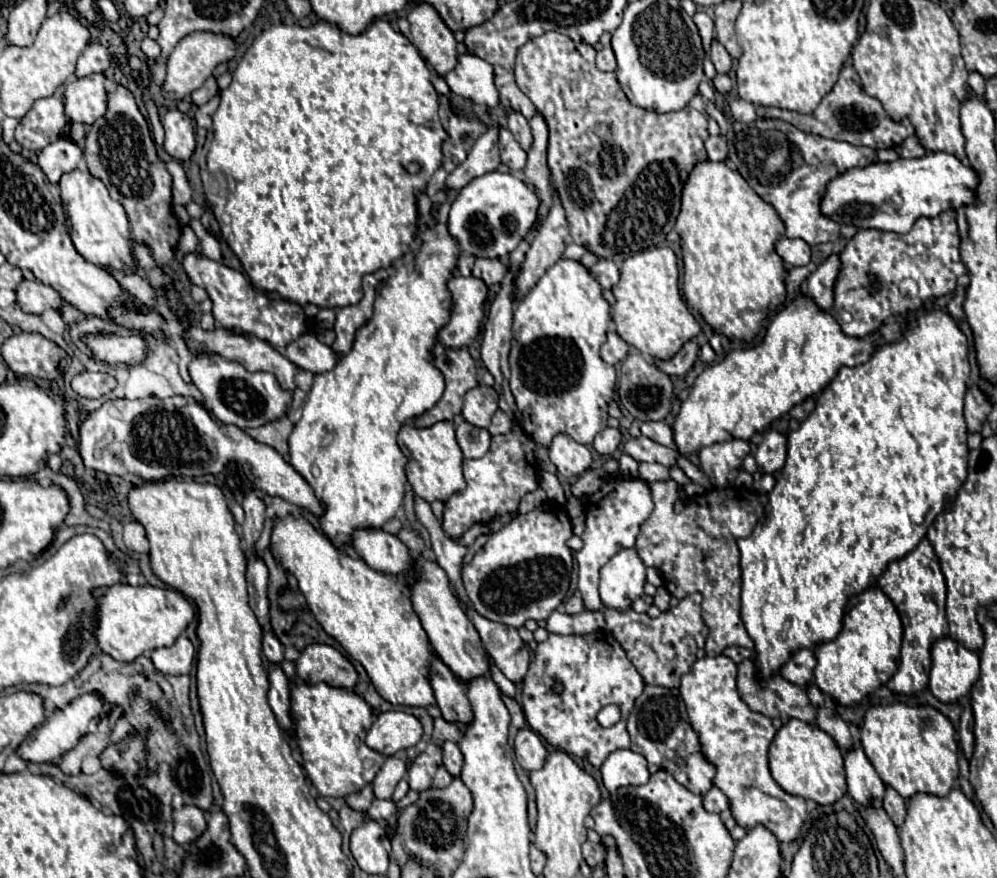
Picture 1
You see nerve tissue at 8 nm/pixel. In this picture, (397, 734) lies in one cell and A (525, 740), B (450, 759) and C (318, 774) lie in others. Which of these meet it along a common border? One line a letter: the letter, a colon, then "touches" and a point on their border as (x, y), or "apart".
A: apart
B: apart
C: touches (369, 746)

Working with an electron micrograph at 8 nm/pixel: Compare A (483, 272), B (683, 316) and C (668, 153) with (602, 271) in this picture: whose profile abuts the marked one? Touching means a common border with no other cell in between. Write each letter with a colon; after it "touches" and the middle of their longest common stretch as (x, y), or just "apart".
A: apart
B: touches (618, 278)
C: touches (607, 258)

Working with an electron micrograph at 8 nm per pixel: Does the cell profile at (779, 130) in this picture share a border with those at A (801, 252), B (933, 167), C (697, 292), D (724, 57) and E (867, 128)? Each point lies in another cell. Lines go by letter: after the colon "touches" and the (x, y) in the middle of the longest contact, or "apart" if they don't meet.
A: touches (799, 238)
B: touches (827, 187)
C: touches (758, 194)
D: apart
E: touches (816, 134)

